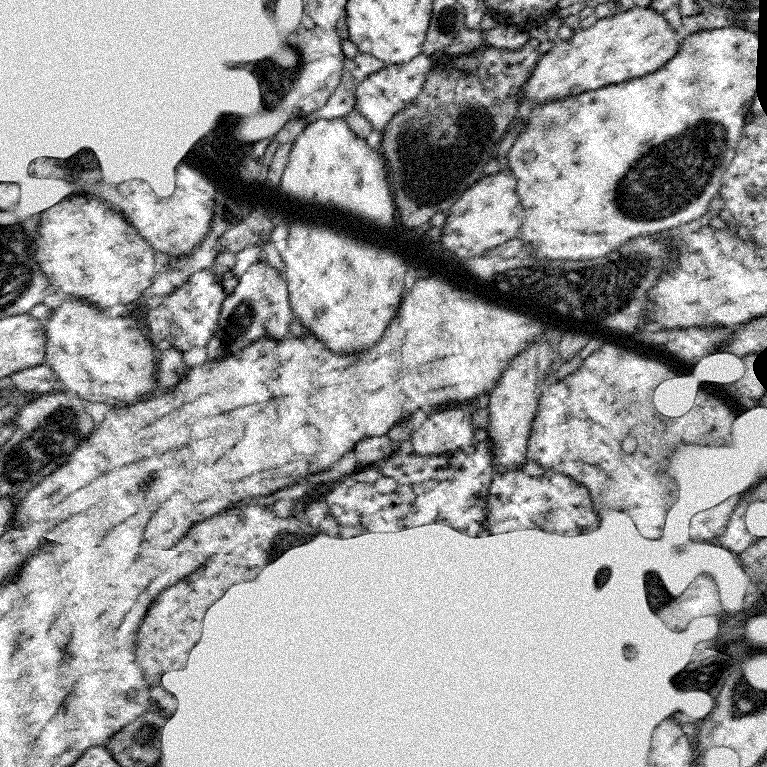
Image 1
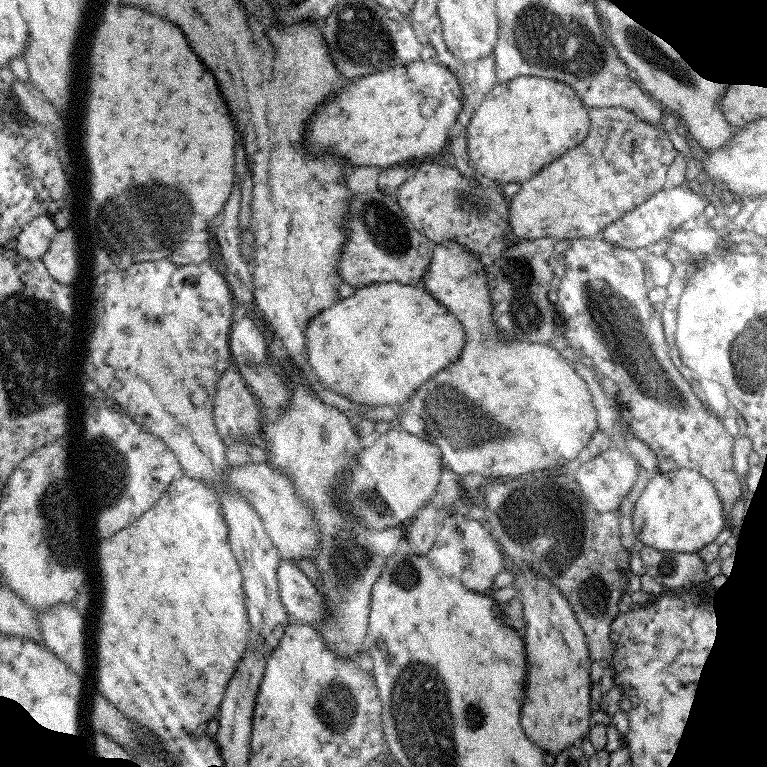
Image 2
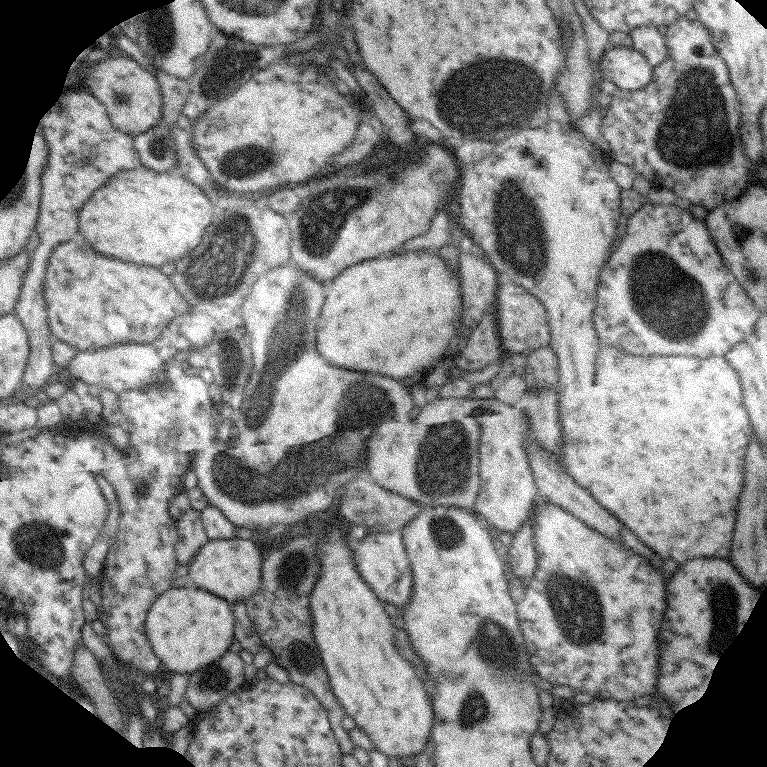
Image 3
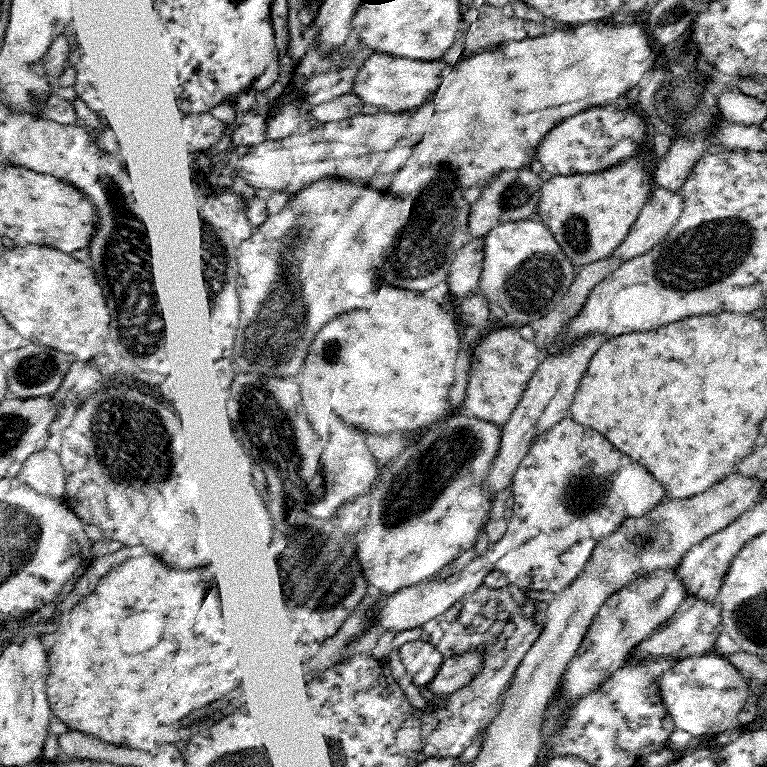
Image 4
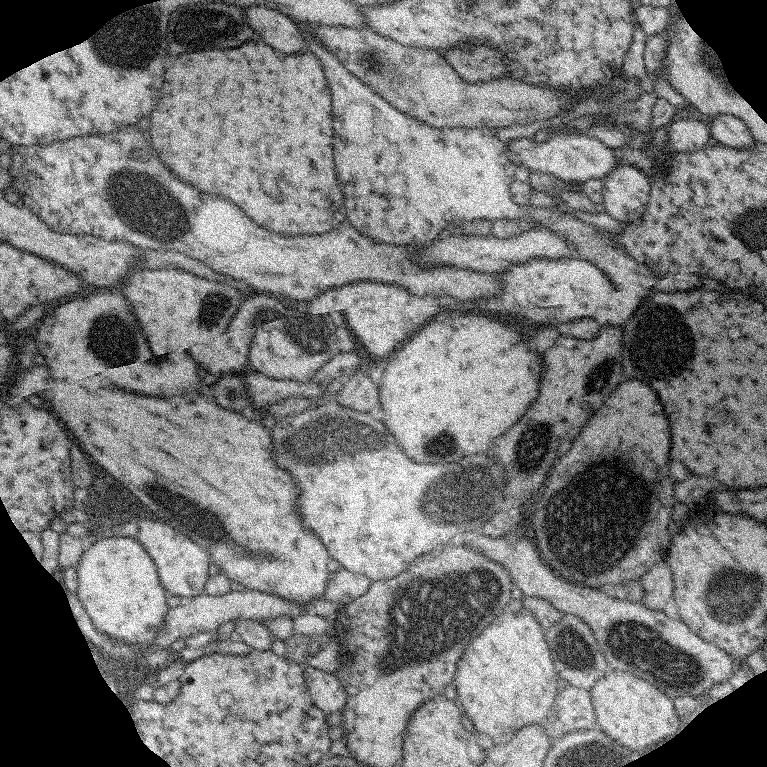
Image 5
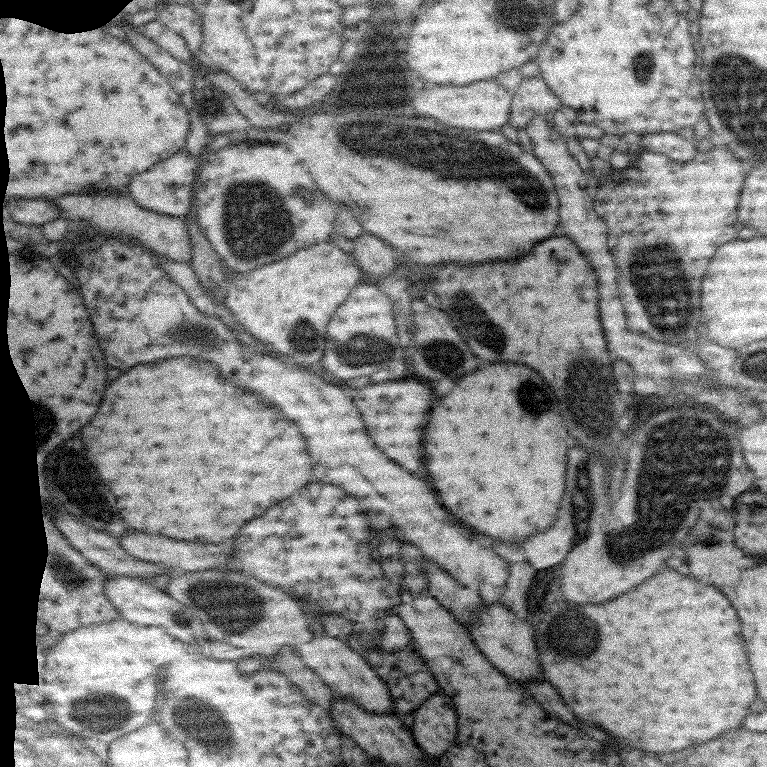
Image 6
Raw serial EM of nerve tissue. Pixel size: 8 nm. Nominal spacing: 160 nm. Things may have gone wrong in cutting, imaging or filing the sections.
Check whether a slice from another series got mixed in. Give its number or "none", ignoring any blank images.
none

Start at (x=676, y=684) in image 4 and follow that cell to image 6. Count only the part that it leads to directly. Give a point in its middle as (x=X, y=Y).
(x=148, y=761)

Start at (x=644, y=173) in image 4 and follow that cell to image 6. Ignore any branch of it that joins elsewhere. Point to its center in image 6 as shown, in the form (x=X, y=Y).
(x=288, y=302)

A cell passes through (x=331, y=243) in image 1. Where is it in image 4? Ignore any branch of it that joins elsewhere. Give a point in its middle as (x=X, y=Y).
(x=385, y=358)

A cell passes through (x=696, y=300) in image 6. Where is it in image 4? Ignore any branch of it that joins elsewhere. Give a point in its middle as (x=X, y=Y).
(x=145, y=259)

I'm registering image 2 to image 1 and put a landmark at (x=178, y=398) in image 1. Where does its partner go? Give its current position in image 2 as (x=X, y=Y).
(x=353, y=167)

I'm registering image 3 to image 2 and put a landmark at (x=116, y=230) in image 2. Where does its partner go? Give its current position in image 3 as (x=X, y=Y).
(x=525, y=99)

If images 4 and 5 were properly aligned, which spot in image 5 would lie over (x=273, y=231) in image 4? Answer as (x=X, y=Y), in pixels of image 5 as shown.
(x=354, y=559)

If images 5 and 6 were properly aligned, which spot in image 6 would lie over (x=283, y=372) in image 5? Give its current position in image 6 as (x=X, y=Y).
(x=375, y=305)

